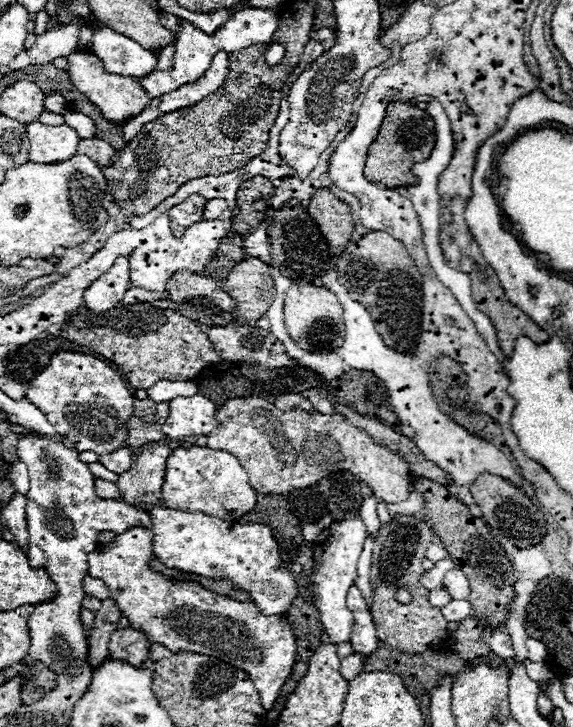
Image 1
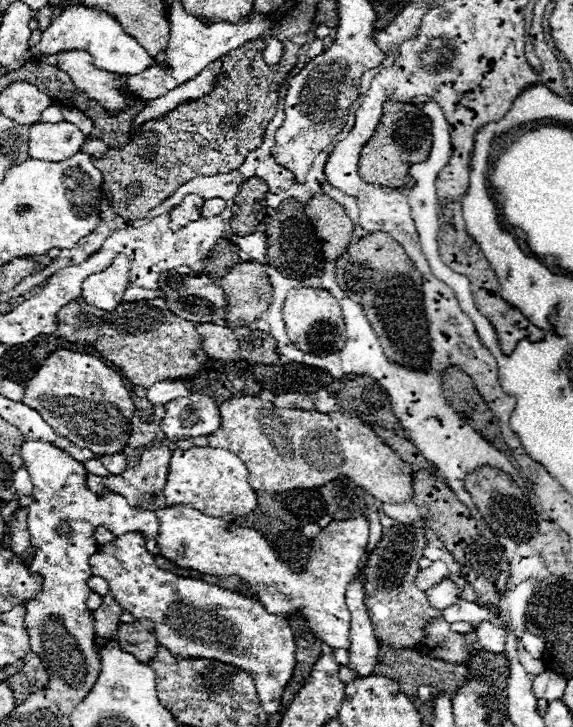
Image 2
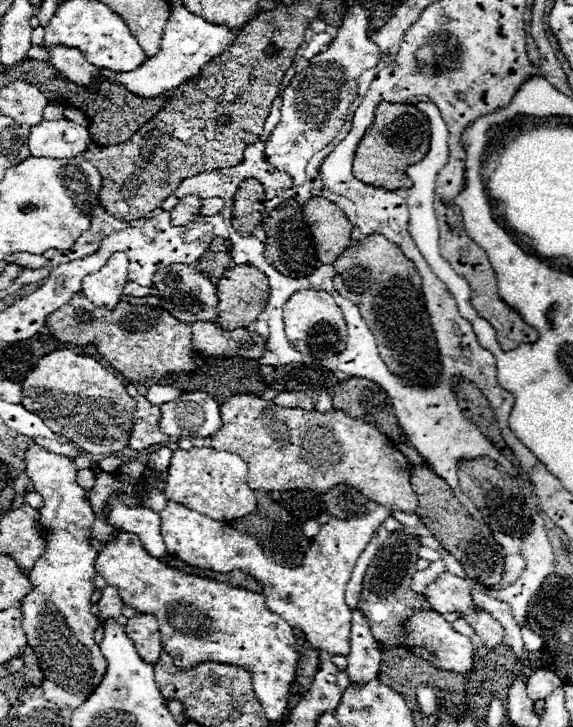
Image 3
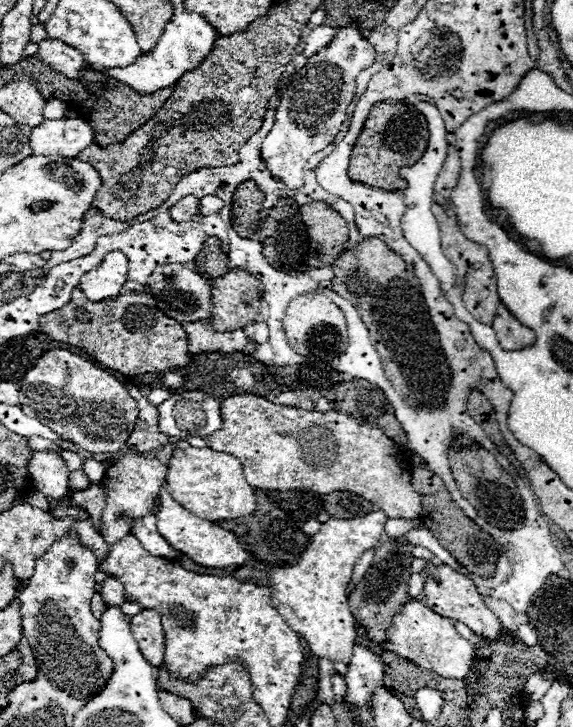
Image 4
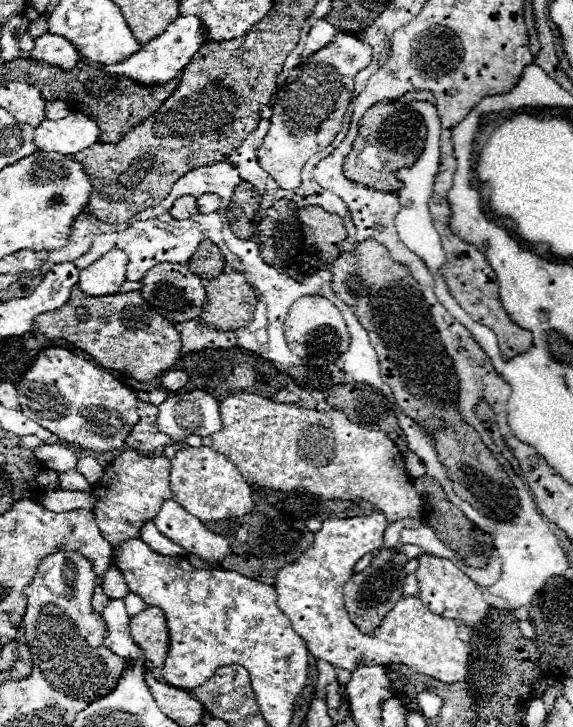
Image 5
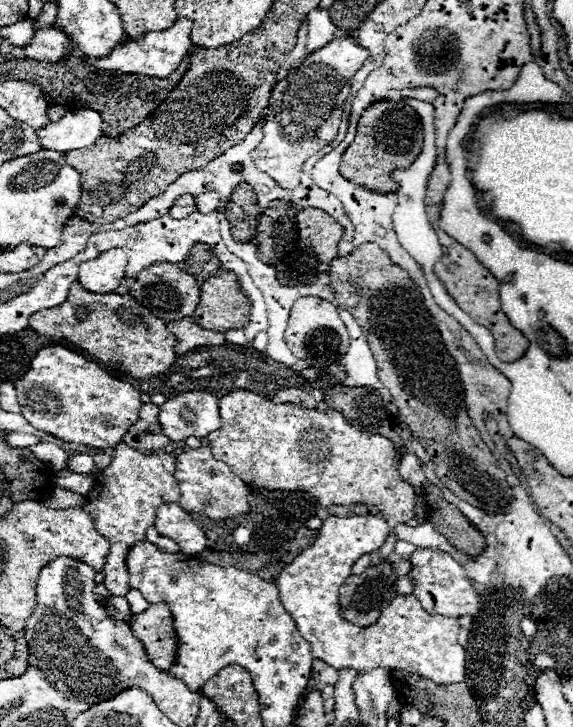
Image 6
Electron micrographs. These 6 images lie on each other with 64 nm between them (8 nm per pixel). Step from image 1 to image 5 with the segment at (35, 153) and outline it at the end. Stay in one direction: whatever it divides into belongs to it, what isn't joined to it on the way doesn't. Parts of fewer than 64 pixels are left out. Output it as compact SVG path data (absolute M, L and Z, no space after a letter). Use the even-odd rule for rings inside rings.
M70 112L62 120L46 120L34 130L34 142L42 152L76 154L100 138L100 128L92 116Z

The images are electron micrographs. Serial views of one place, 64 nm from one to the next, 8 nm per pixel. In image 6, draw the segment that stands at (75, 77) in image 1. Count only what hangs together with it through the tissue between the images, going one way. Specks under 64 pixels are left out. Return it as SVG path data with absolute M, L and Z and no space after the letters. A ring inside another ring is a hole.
M50 26L50 28L42 28L42 30L34 32L32 42L28 46L24 46L22 50L28 58L40 58L40 60L56 62L70 52L70 48L66 48L64 40L66 40L66 34L60 32L58 28Z

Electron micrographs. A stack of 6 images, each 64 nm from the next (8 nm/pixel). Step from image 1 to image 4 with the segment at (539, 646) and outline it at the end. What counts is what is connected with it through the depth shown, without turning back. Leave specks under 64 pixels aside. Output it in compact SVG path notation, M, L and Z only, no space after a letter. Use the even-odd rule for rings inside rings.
M520 624L518 626L518 636L524 644L528 646L534 646L538 642L538 636L536 636L536 630L530 626L530 624Z

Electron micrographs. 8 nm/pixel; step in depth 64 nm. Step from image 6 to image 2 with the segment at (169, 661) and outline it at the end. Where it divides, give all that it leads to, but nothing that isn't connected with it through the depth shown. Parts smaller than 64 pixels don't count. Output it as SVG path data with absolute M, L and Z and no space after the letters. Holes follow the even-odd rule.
M134 620L128 624L122 624L116 632L122 646L136 654L140 662L150 662L158 652L158 640L154 634L154 624L150 620Z

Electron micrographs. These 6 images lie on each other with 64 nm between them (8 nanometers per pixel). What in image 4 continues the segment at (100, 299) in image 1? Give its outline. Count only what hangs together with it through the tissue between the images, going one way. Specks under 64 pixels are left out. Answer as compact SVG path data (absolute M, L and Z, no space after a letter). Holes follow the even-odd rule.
M120 250L108 252L100 262L100 266L96 266L94 270L86 272L84 278L80 278L80 290L92 302L116 298L120 296L122 284L126 282L126 270L128 258Z

